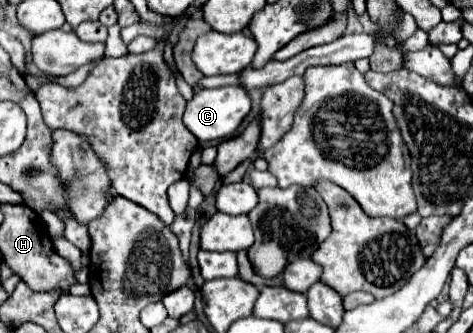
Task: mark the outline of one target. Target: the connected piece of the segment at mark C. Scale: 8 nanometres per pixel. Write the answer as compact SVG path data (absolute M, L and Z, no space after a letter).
M217 87L217 89L201 89L195 93L193 101L187 103L183 123L187 129L201 141L215 141L215 139L231 139L235 137L239 125L251 111L251 97L243 87Z

